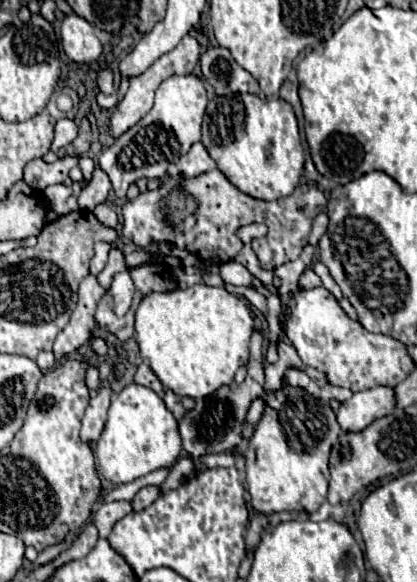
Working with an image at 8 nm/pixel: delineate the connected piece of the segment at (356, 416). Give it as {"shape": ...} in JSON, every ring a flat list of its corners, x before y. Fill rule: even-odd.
{"shape":[[389,386,355,392,349,400,341,402,337,422,343,432,361,432,373,420,391,414,395,408,395,392]]}

